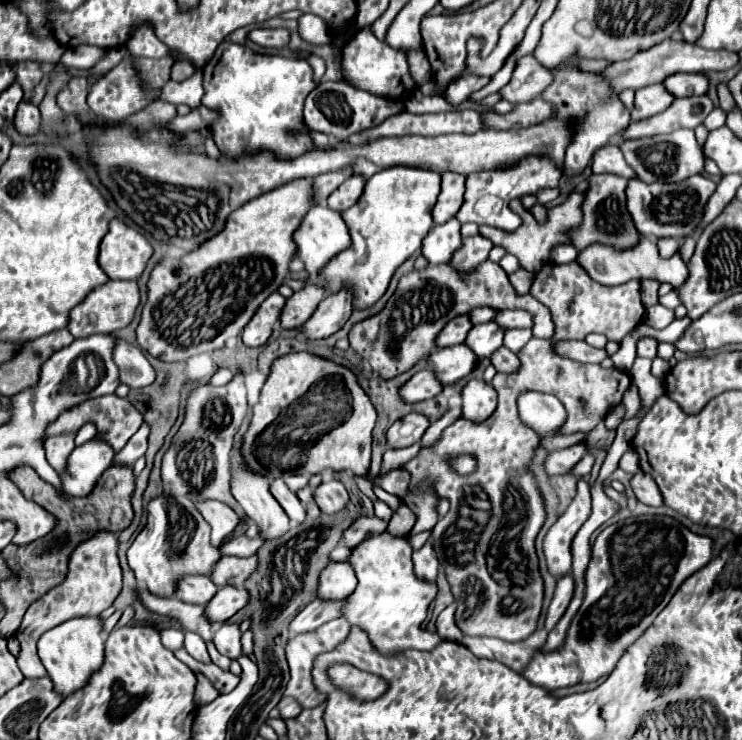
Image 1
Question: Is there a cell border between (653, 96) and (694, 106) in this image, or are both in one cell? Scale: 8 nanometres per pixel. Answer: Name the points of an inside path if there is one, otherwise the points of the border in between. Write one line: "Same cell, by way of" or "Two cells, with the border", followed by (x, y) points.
Two cells, with the border (631, 121), (645, 120), (646, 118), (656, 116), (656, 114), (661, 114), (672, 104), (674, 98)

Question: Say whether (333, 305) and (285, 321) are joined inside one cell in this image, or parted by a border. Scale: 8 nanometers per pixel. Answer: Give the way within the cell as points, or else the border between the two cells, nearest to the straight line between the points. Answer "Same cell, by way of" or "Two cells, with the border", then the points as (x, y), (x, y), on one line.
Two cells, with the border (299, 328), (314, 314), (320, 302), (326, 296)

